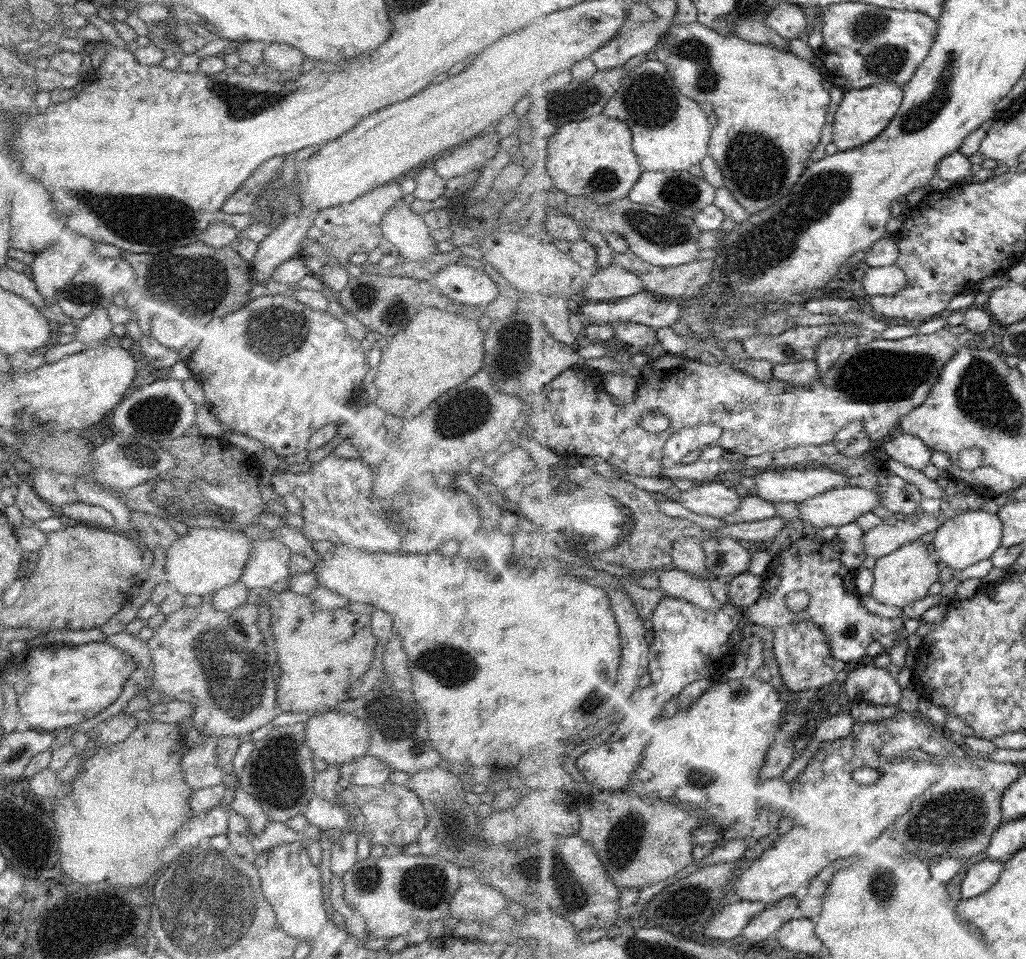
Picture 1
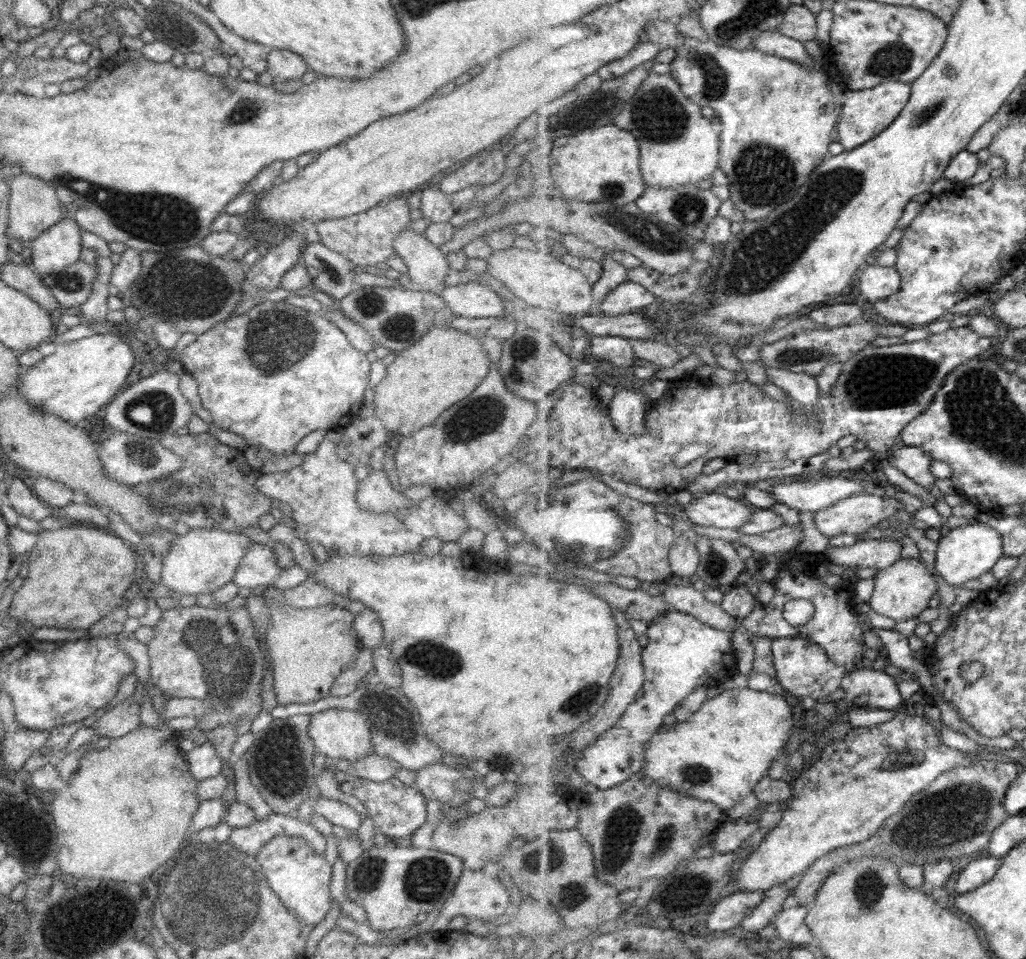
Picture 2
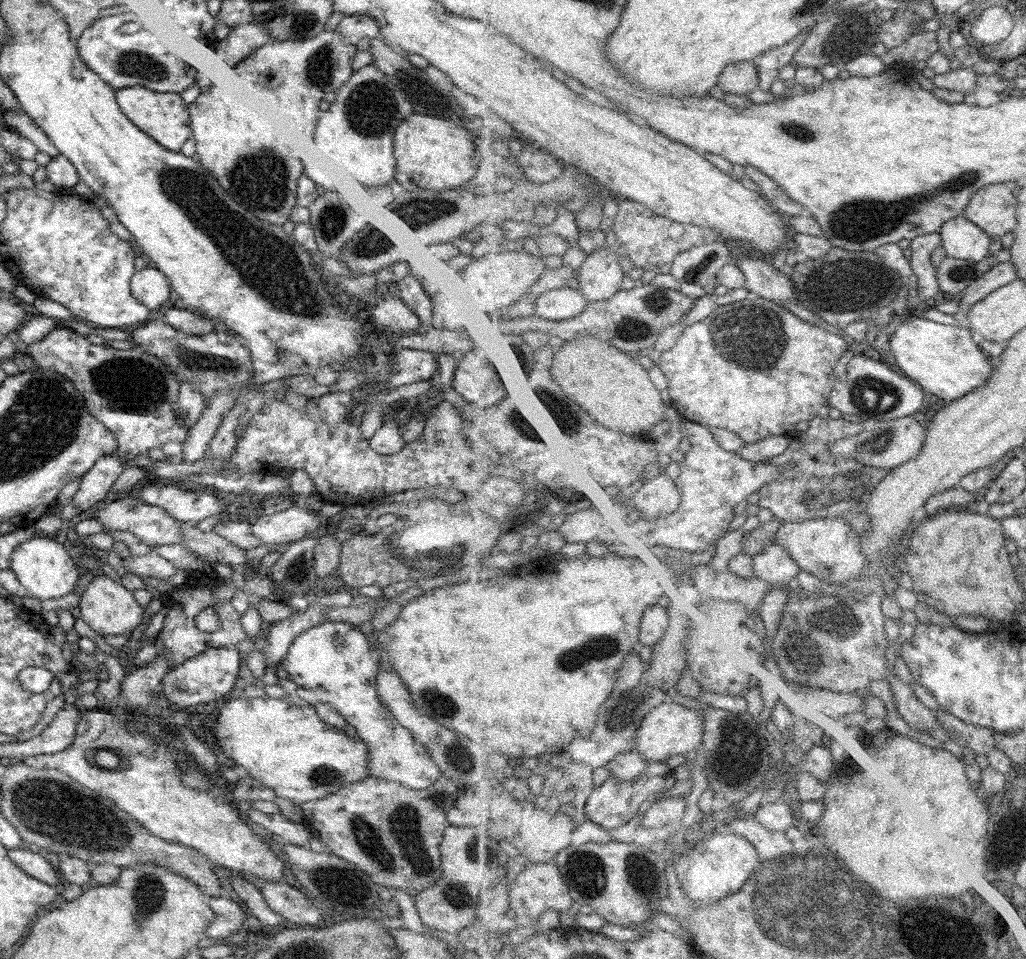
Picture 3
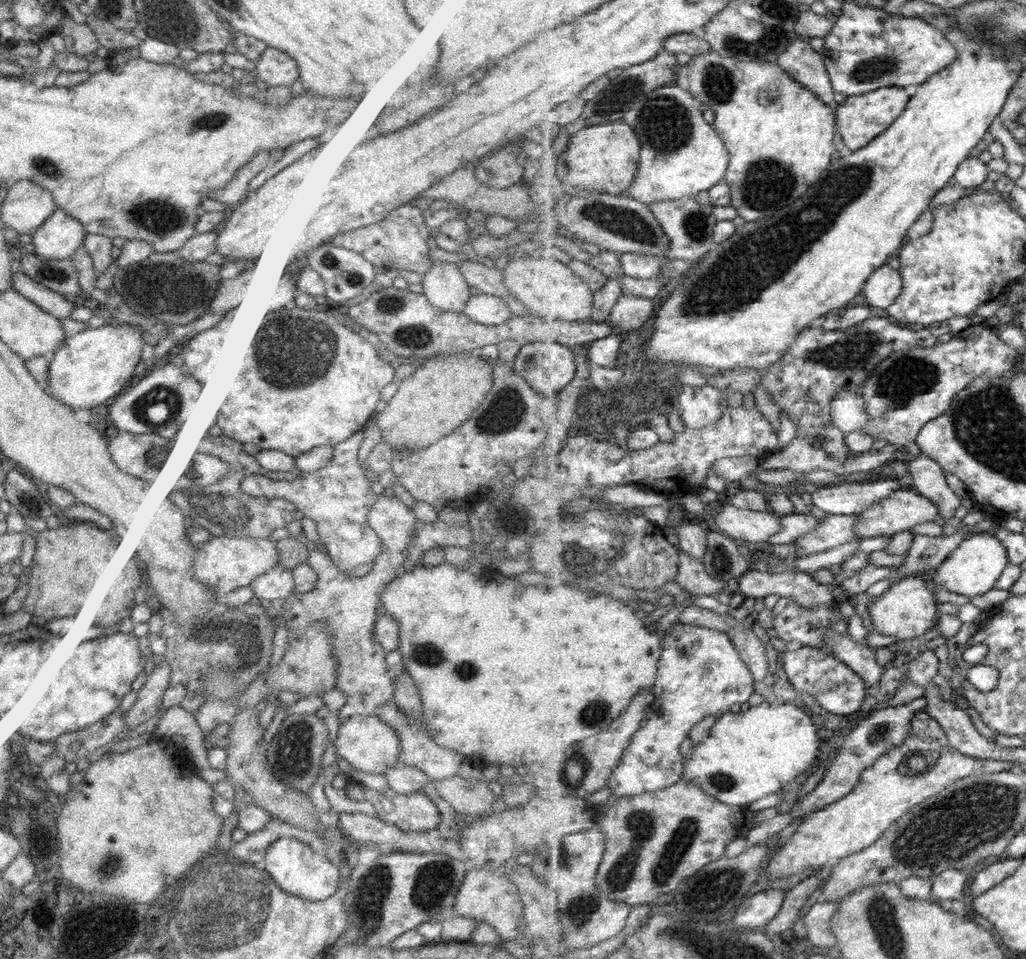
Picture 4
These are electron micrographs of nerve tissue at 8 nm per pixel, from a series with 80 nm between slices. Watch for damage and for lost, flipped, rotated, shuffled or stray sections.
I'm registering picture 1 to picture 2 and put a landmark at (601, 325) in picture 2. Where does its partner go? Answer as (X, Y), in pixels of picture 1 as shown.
(592, 313)

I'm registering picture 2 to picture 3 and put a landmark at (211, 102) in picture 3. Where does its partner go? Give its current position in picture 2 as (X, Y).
(813, 102)

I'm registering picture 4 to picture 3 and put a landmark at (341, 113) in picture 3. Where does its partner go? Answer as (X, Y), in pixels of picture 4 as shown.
(694, 126)

